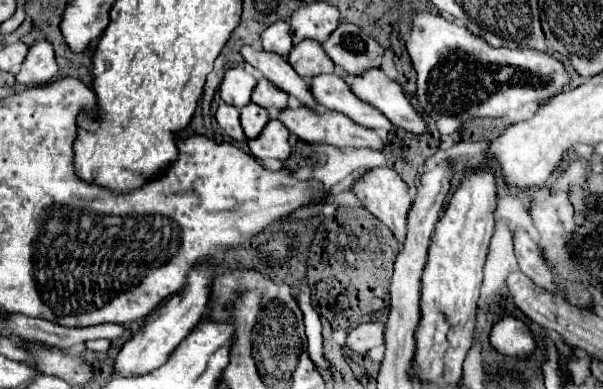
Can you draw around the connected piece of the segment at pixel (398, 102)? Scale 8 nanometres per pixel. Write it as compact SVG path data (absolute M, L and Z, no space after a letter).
M370 68L370 72L366 70L360 76L352 76L346 72L342 72L340 76L360 100L366 100L370 106L380 110L394 126L404 128L412 134L426 132L424 120L412 108L400 84L390 80L380 68Z

